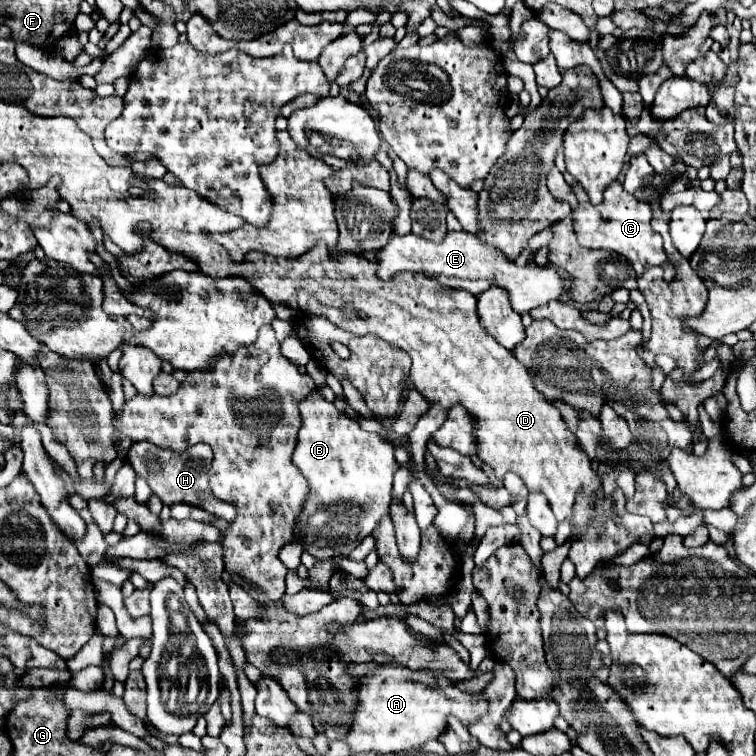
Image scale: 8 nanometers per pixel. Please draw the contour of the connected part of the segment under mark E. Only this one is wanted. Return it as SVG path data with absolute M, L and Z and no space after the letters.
M449 232L441 244L429 242L421 236L393 236L385 248L377 252L377 276L381 280L391 278L397 270L413 270L423 272L429 278L435 278L443 286L463 288L471 294L481 294L489 290L489 286L499 286L509 292L509 300L515 312L523 314L531 308L547 304L551 300L561 300L565 296L565 280L549 266L549 268L527 268L509 262L499 250L479 240L469 232Z

